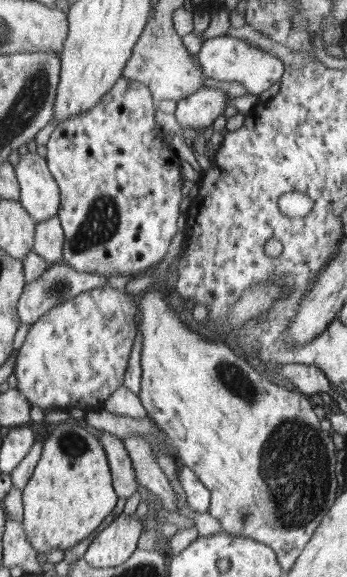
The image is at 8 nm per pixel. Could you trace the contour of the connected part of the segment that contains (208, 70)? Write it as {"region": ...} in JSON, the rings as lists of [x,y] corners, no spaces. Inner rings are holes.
{"region":[[[220,36],[203,41],[198,61],[205,79],[221,82],[237,82],[242,84],[249,93],[261,96],[275,84],[279,84],[284,73],[283,61],[263,49],[251,47],[245,40]]]}

